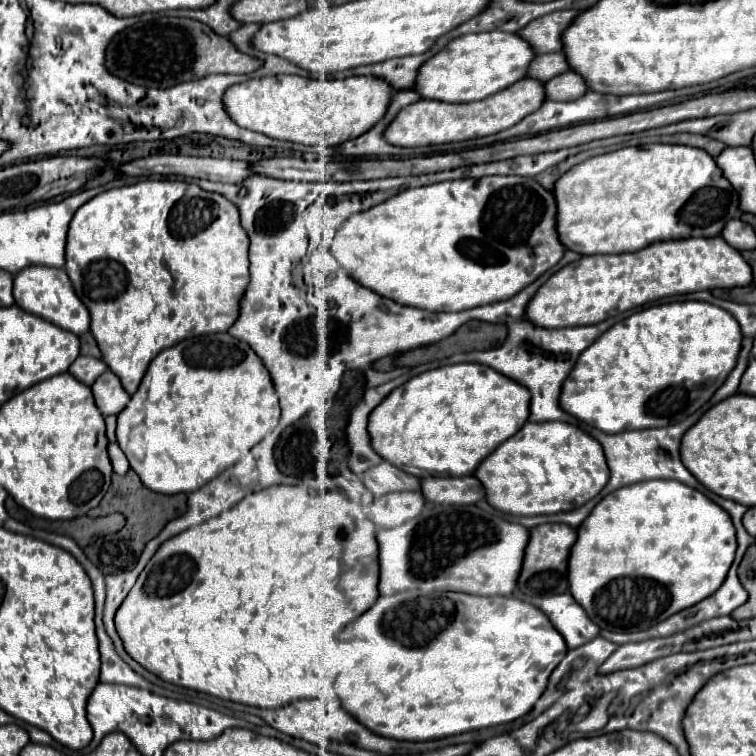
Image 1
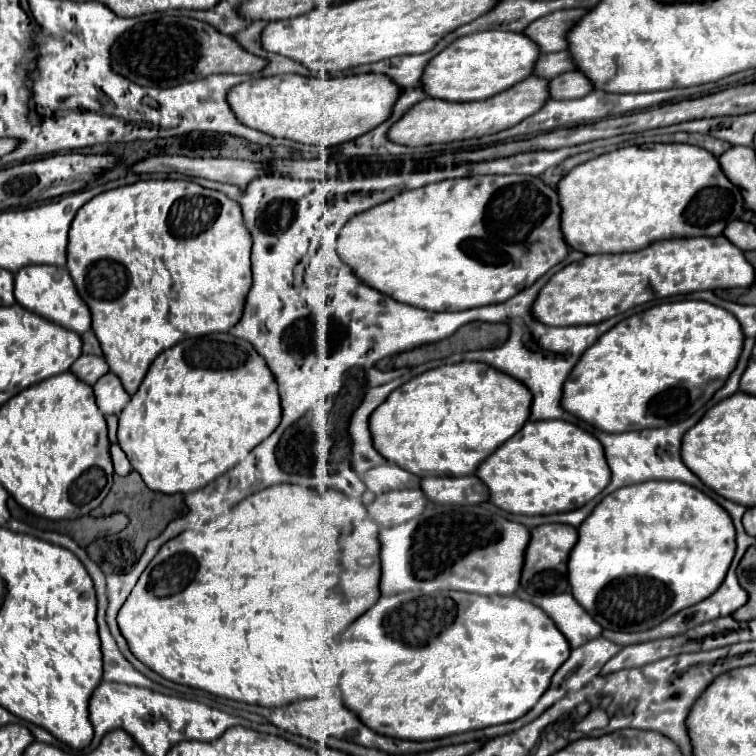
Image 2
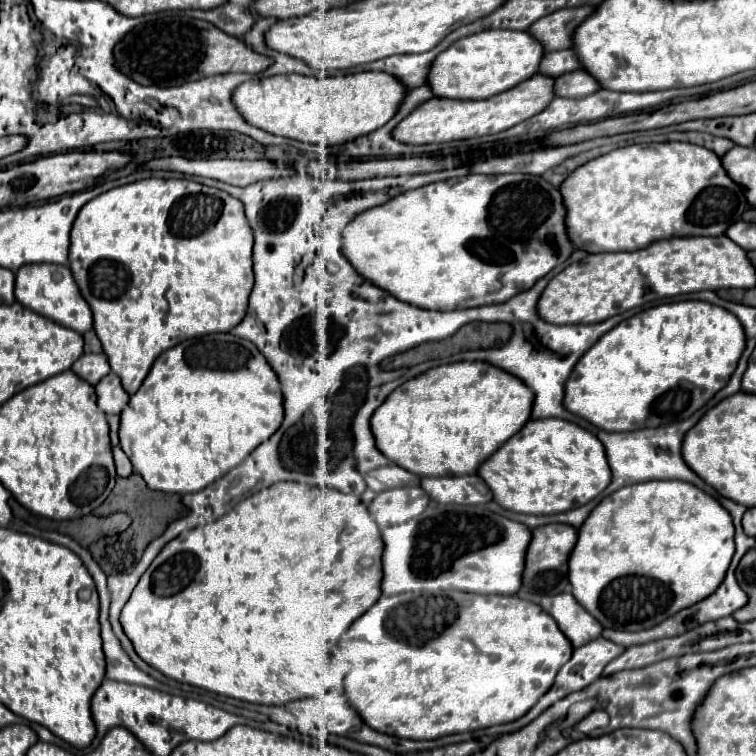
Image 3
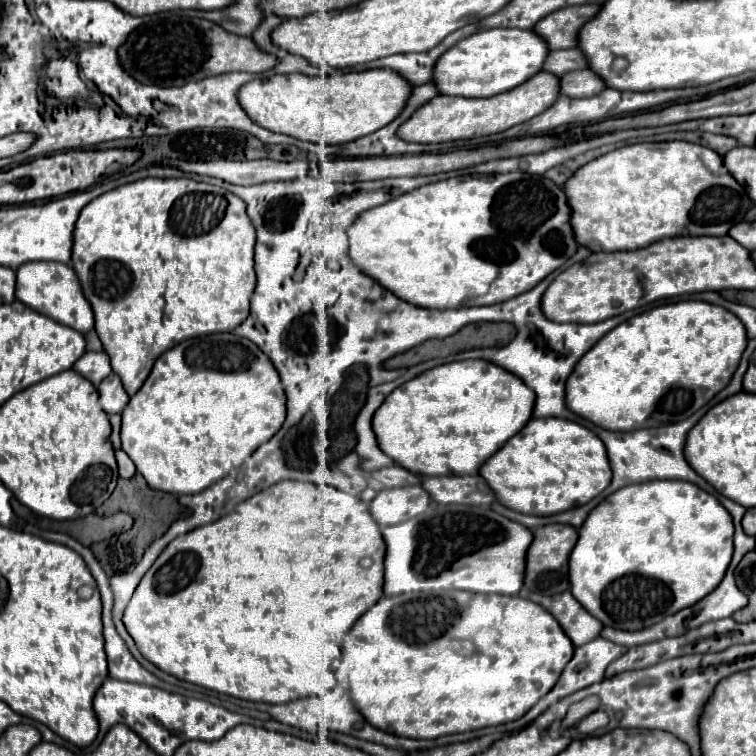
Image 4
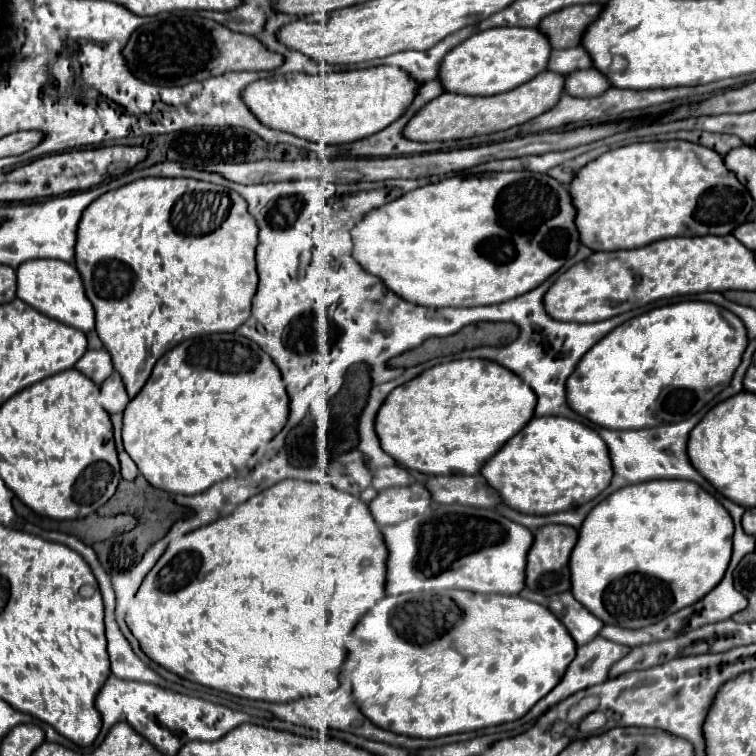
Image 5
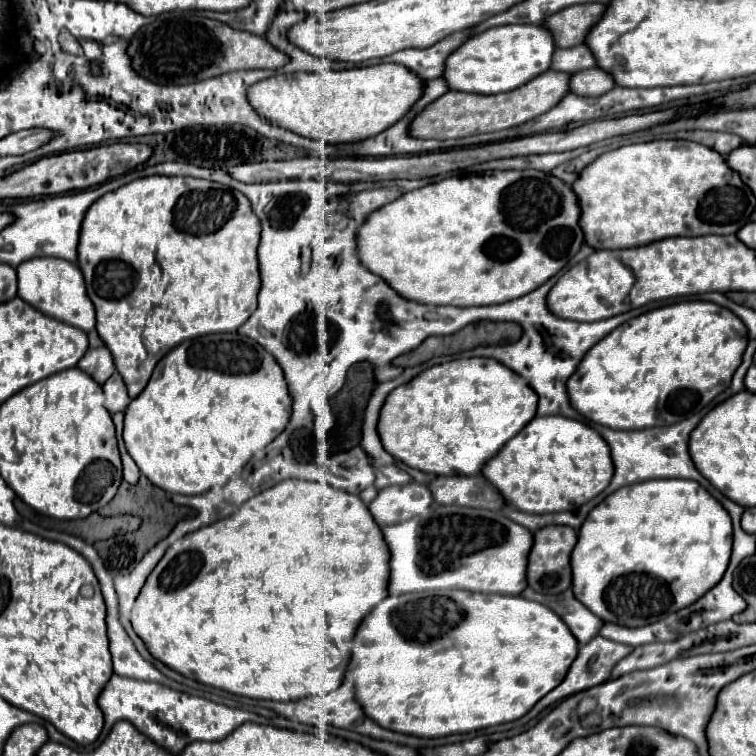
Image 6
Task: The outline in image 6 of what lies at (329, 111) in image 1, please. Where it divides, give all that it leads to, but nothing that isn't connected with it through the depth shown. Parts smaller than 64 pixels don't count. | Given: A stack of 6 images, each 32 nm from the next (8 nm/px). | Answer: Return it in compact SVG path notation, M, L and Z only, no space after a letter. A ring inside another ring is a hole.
M378 64L326 74L276 74L248 88L248 102L264 120L298 136L324 144L342 144L376 136L400 120L422 94L422 80L398 64Z

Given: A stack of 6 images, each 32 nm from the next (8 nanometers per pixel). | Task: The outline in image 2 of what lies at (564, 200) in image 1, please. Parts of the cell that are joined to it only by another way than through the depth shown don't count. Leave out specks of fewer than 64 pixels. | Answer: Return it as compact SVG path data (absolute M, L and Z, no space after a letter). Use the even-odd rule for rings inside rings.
M648 144L626 146L596 156L572 168L560 182L560 228L568 246L584 254L620 254L642 250L666 238L720 236L730 220L744 212L740 190L724 176L718 160L704 148L690 144Z

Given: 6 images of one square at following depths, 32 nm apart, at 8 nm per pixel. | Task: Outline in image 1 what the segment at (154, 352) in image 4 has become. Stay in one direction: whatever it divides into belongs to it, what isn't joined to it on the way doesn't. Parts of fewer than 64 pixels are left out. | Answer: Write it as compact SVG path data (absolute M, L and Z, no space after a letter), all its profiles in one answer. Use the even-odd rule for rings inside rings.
M142 180L136 182L132 186L122 186L122 188L112 188L106 190L98 196L94 196L90 202L86 202L84 206L80 206L70 222L70 230L68 230L68 242L66 242L66 272L70 276L70 282L74 286L76 296L84 302L84 306L90 312L90 332L102 352L102 360L108 364L108 368L112 372L116 372L116 376L120 378L124 390L132 396L148 368L148 364L152 362L152 358L168 348L174 346L176 342L190 338L190 336L202 336L202 334L216 334L216 332L228 332L228 328L234 324L236 316L238 316L238 306L240 306L240 294L244 294L246 286L248 286L248 246L250 240L246 236L246 232L240 226L240 214L238 208L228 202L224 196L214 194L214 192L206 192L202 188L198 188L196 184L188 184L188 182L180 182L180 180Z

